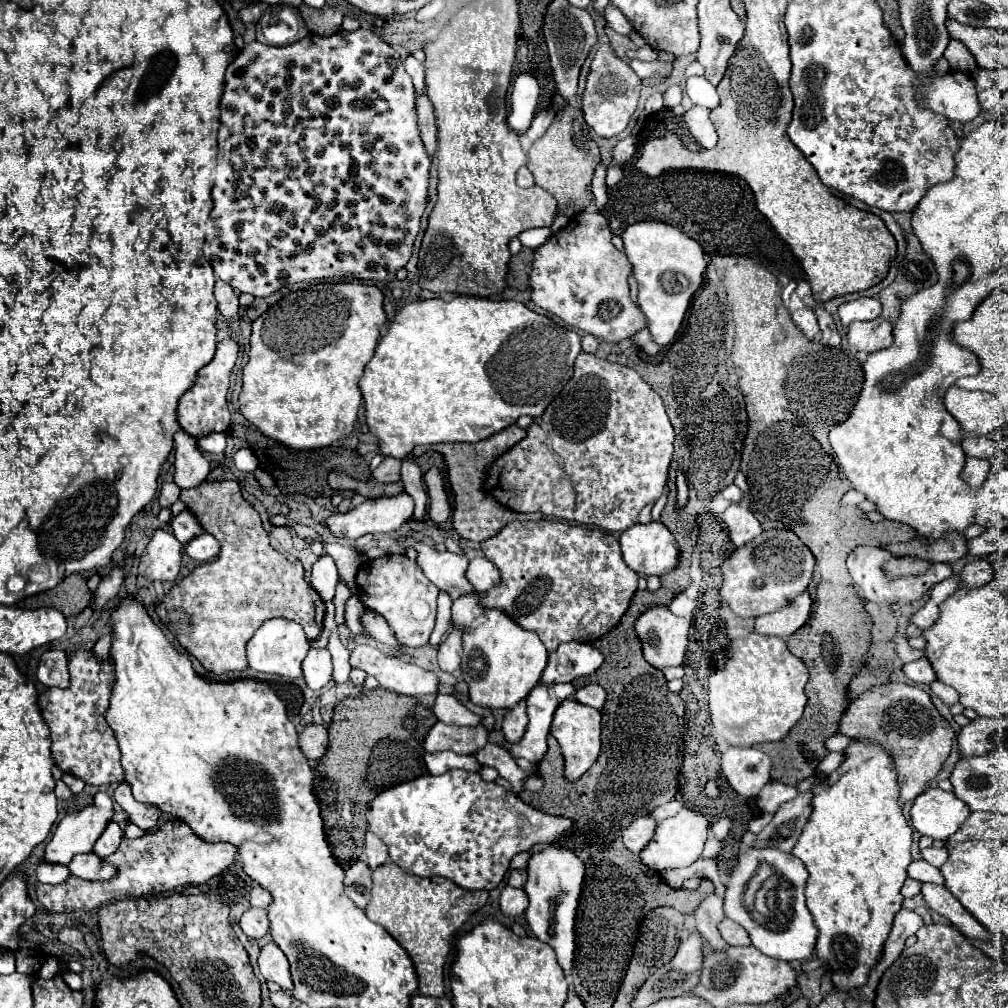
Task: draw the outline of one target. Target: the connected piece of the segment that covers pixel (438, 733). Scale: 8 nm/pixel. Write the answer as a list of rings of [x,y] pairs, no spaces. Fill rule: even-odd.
[[[436,723],[426,739],[424,749],[428,753],[436,751],[454,751],[458,755],[474,755],[478,749],[482,749],[488,743],[490,731],[484,725],[478,727],[454,727],[446,723]]]

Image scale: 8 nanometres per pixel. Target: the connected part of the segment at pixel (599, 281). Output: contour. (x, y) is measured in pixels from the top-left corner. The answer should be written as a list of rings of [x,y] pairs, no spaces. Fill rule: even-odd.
[[[582,211],[534,251],[530,271],[532,301],[574,329],[618,343],[646,327],[644,313],[628,295],[630,273],[632,263],[614,247],[608,219],[602,213]]]

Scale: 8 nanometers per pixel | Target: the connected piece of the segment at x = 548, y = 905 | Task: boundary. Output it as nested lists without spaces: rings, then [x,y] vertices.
[[[550,845],[538,853],[532,853],[528,861],[528,881],[524,885],[524,891],[530,899],[530,905],[526,909],[526,921],[532,933],[556,951],[558,963],[564,971],[572,969],[572,959],[574,959],[574,947],[576,947],[574,919],[576,919],[582,879],[584,879],[584,863],[580,863],[568,849]]]

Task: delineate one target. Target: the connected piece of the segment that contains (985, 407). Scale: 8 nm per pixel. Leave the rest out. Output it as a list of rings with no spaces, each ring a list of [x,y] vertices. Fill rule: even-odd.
[[[952,385],[944,395],[944,407],[966,433],[986,435],[1004,425],[1000,401],[990,393],[964,391]]]

